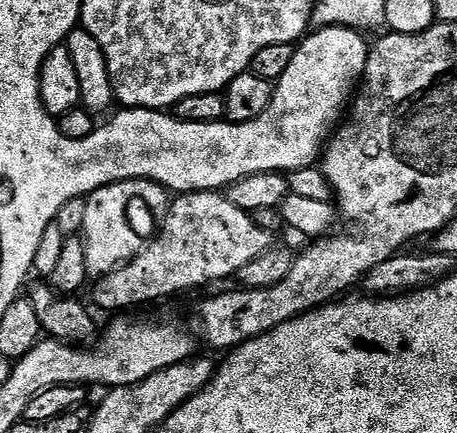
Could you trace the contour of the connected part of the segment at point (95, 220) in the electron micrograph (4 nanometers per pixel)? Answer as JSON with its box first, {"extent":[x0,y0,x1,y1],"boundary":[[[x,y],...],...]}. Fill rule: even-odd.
{"extent":[81,179,168,256],"boundary":[[[125,179],[123,183],[113,183],[96,189],[85,196],[86,214],[83,216],[81,234],[84,236],[87,251],[105,245],[117,249],[119,253],[133,256],[140,243],[133,239],[134,234],[141,241],[149,241],[160,230],[159,221],[165,219],[168,206],[168,192],[158,183],[147,179]]]}

